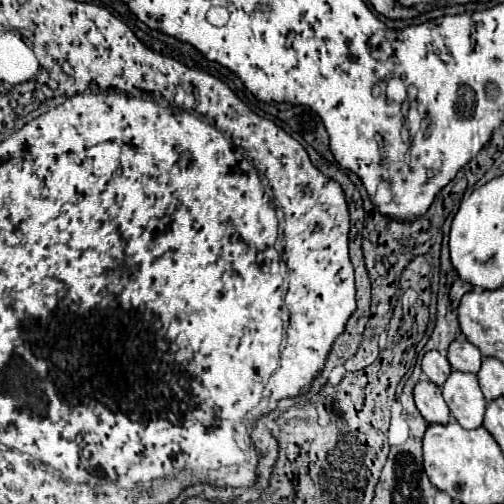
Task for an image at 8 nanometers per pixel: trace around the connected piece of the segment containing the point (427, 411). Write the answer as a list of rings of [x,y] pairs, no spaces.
[[[420,380],[414,388],[414,402],[428,424],[446,424],[450,410],[442,398],[440,386],[430,380]]]

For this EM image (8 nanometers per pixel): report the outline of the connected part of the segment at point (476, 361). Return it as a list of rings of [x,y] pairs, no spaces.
[[[460,334],[448,348],[448,362],[454,370],[460,372],[478,372],[480,370],[480,362],[482,362],[482,354],[480,350],[470,344],[466,340],[464,334]]]

